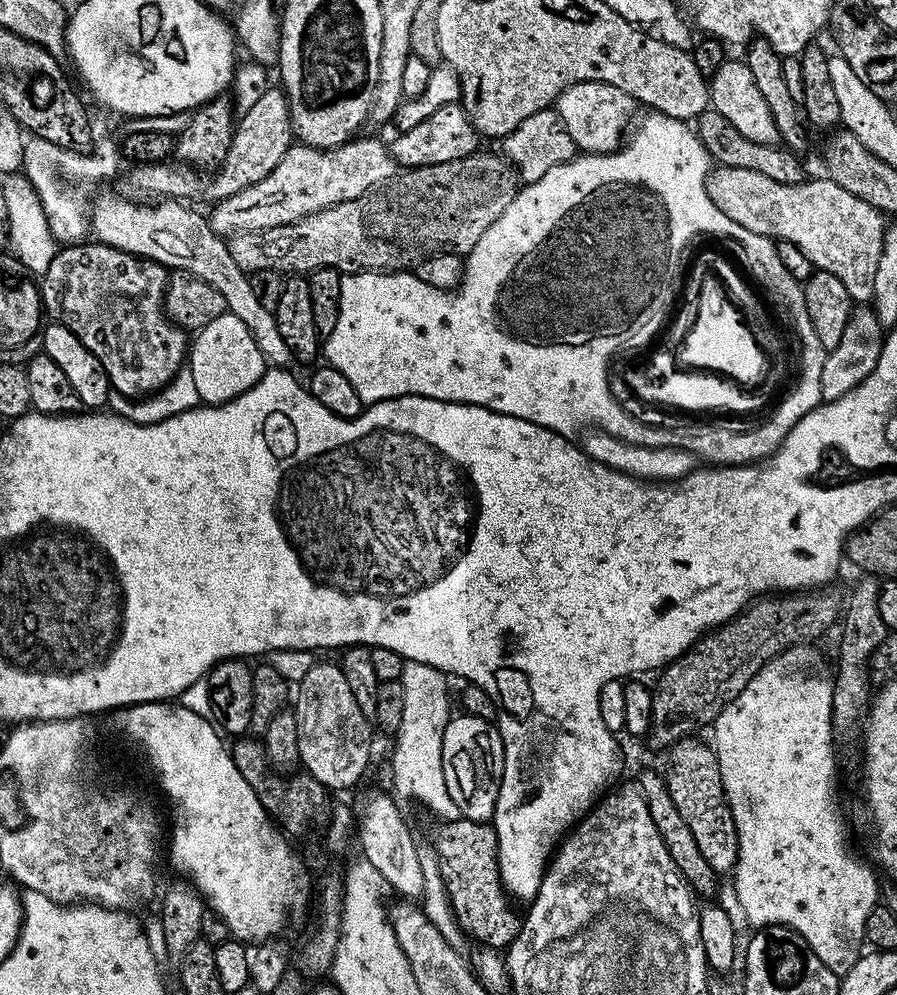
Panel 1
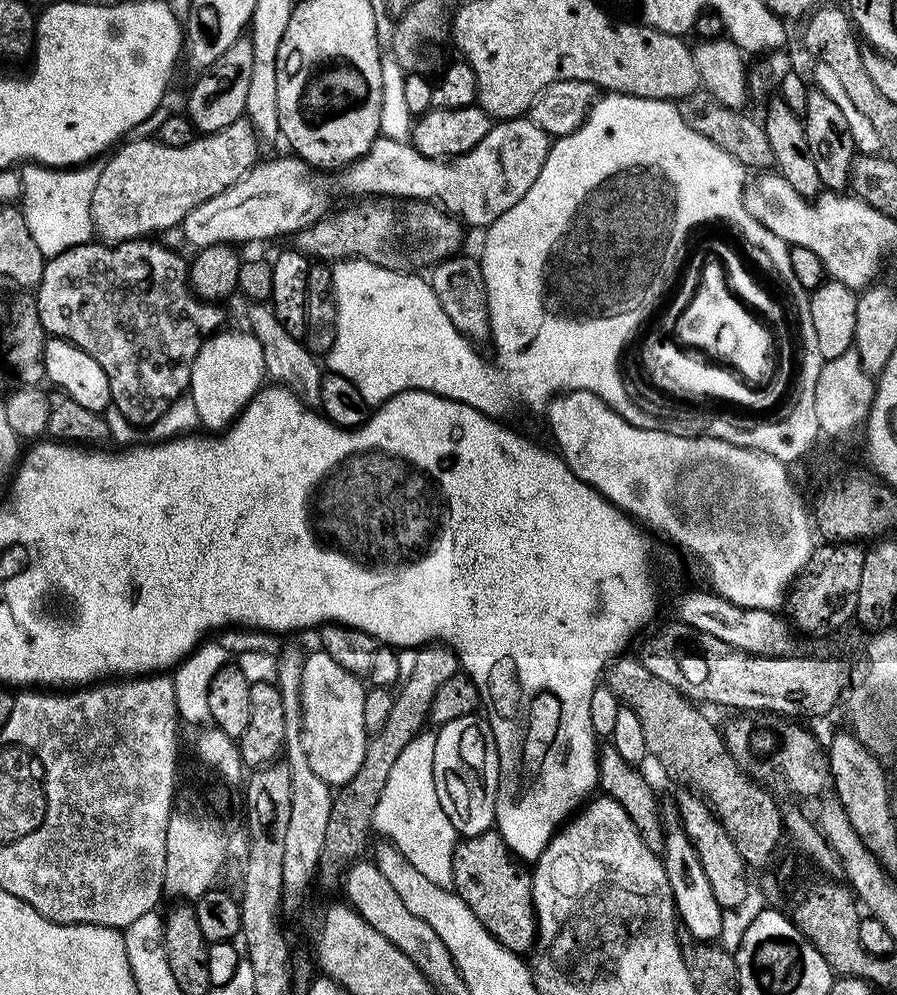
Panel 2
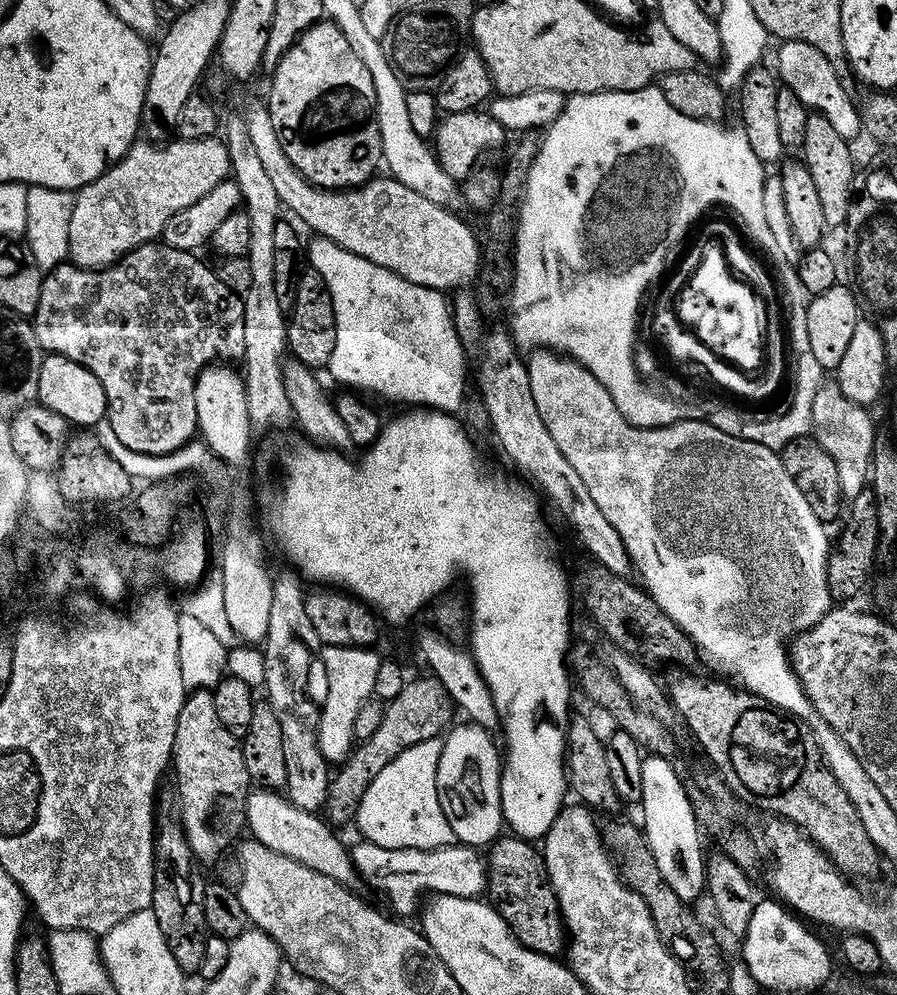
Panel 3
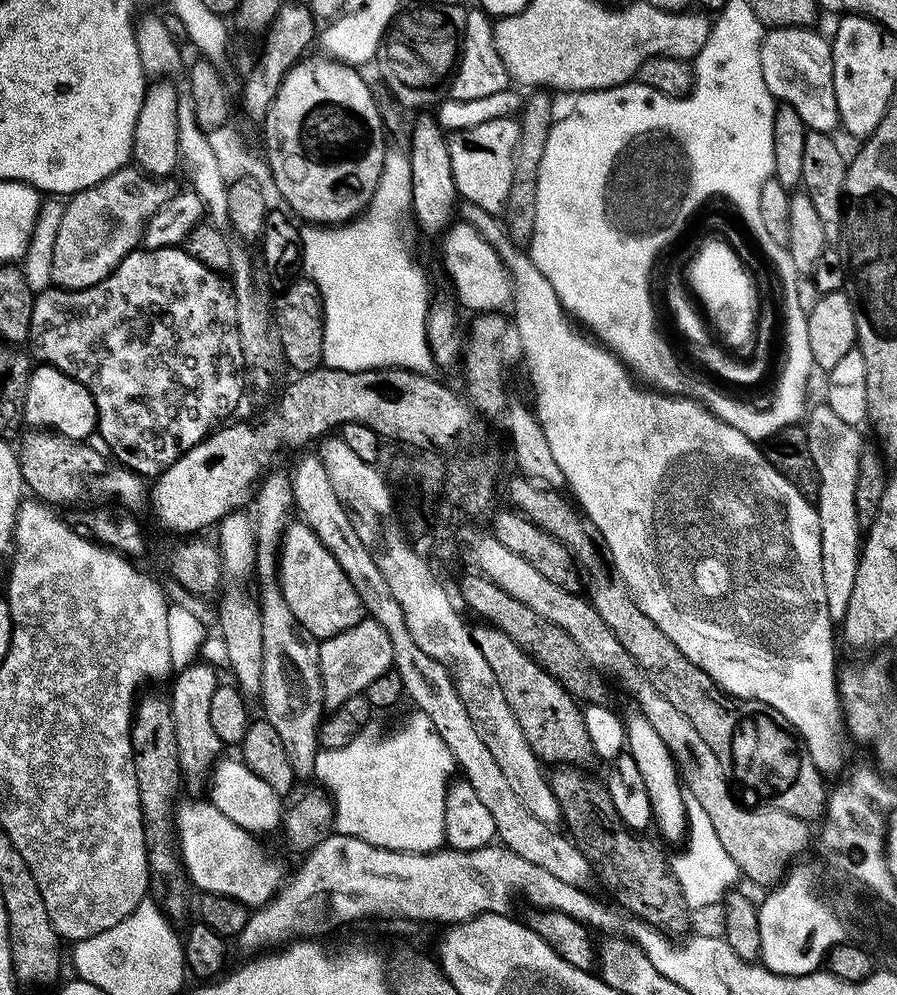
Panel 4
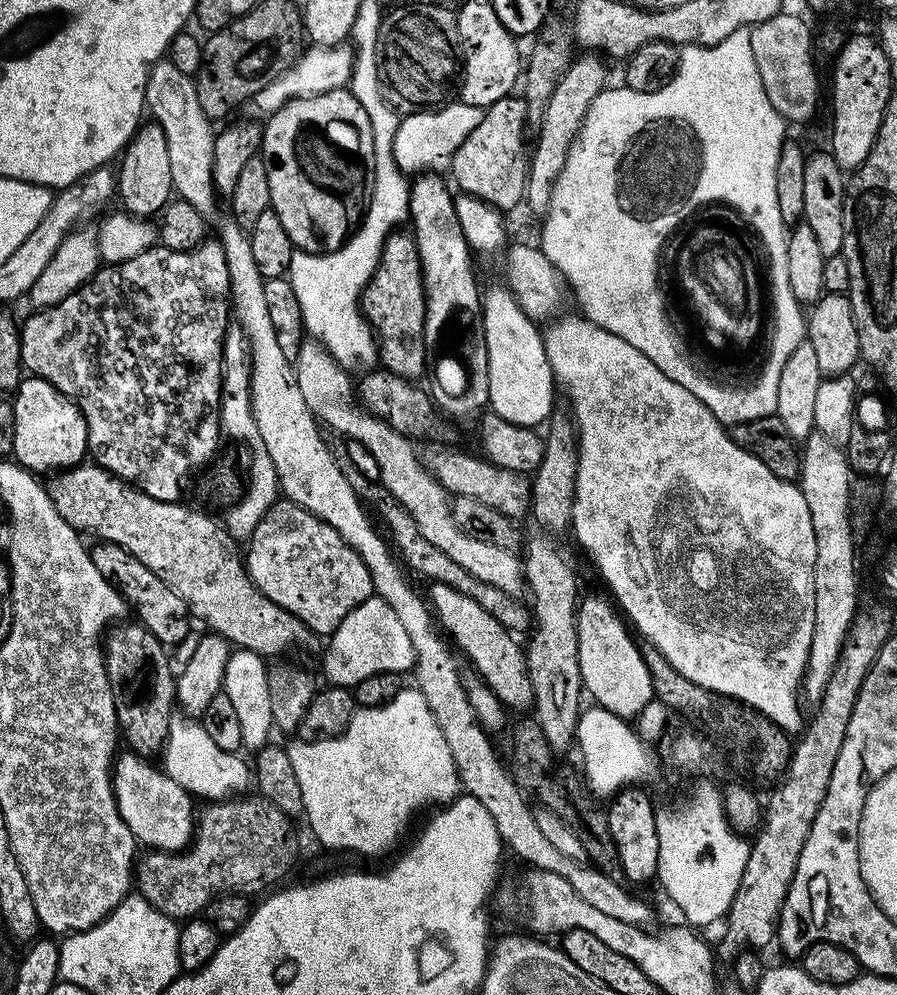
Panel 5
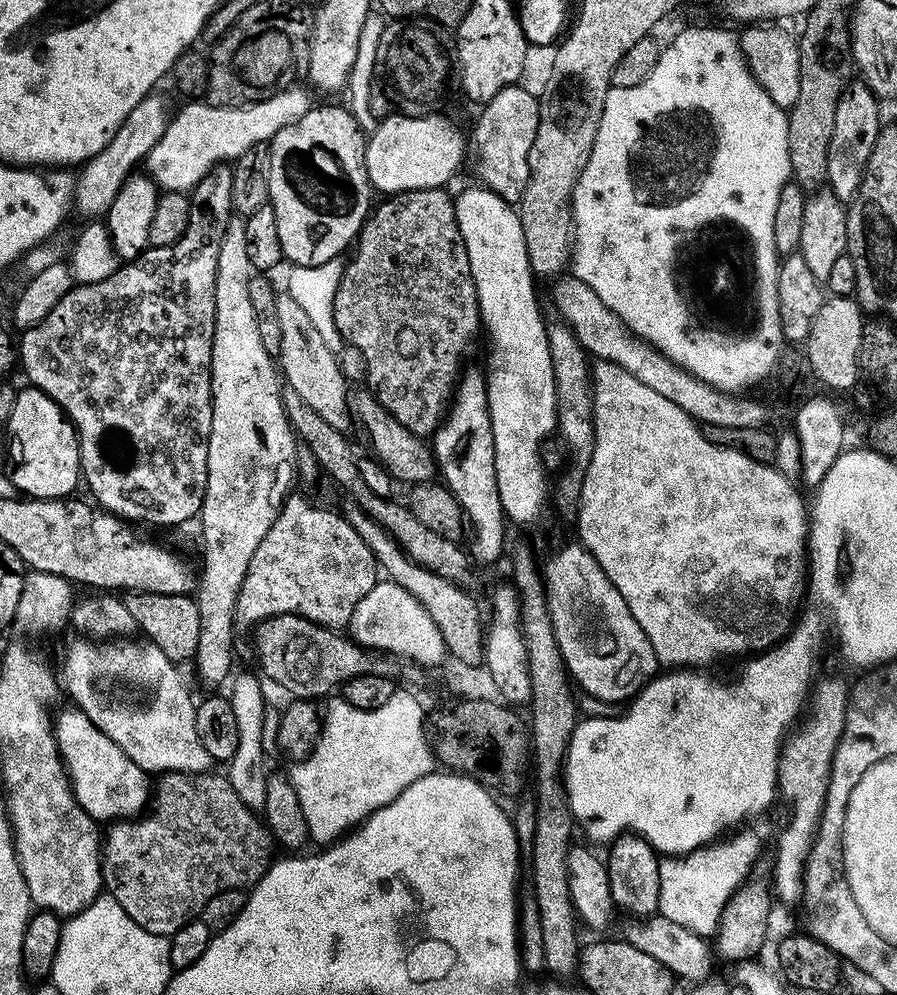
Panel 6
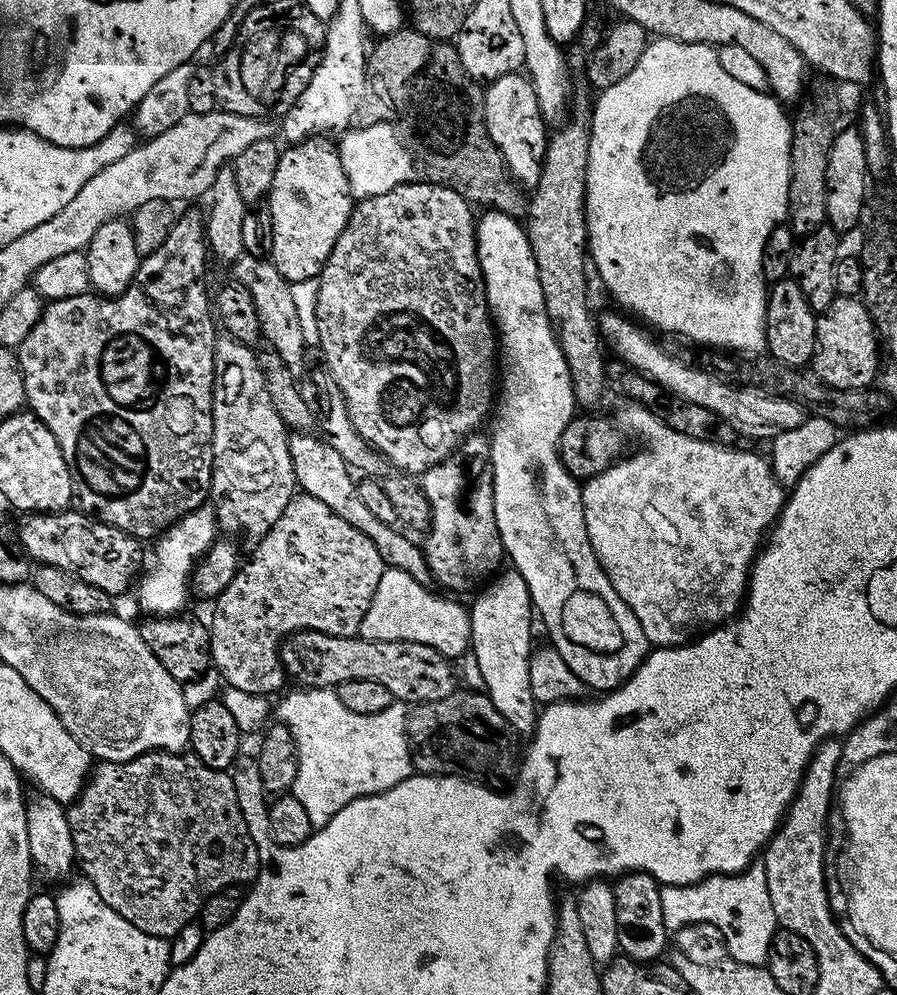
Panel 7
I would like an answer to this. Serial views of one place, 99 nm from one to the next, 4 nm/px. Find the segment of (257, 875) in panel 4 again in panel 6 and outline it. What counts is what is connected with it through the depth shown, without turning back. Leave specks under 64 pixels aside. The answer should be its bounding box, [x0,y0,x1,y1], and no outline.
[54,706,150,822]

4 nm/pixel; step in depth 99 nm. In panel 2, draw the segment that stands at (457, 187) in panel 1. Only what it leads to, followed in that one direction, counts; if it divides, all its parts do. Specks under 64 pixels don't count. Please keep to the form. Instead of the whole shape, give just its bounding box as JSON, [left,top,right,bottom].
[295,202,465,270]

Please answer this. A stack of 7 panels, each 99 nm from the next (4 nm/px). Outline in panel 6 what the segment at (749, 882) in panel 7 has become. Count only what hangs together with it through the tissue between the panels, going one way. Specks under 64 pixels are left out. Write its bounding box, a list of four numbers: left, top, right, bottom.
[659,831,760,934]

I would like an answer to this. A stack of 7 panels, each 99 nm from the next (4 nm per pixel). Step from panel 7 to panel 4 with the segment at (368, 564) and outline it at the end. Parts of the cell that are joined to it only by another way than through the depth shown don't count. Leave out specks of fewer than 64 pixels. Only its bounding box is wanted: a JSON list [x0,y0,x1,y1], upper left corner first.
[277,522,365,641]

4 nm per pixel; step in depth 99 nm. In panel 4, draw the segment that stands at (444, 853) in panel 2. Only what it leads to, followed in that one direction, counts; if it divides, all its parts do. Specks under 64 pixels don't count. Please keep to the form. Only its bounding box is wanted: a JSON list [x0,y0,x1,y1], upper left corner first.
[314,714,454,852]

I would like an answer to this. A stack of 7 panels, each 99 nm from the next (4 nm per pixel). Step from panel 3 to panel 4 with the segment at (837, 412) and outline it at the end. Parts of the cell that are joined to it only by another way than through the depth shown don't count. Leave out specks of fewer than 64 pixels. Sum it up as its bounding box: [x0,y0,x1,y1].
[806,406,862,622]

